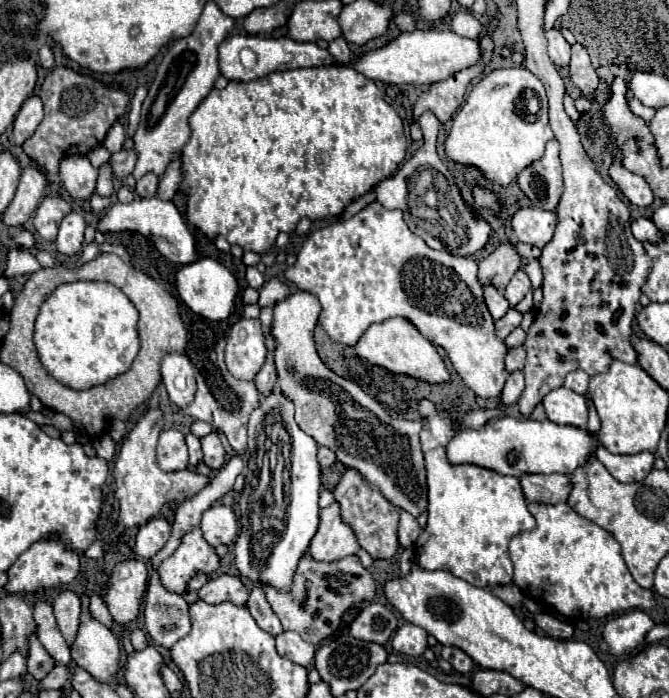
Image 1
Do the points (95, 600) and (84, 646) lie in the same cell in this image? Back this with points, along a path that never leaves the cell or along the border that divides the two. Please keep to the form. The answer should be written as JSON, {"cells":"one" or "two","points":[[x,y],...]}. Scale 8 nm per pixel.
{"cells":"two","points":[[89,597],[90,614],[94,619],[97,619],[102,625],[111,630]]}

